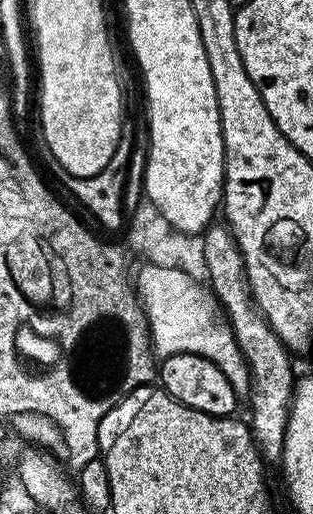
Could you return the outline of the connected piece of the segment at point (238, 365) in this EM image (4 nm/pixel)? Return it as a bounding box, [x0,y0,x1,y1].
[135,262,249,398]

